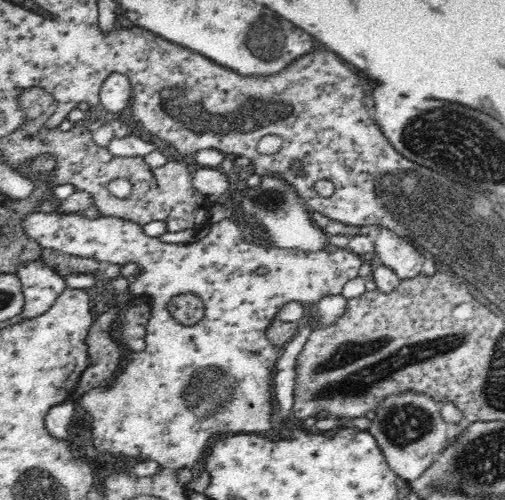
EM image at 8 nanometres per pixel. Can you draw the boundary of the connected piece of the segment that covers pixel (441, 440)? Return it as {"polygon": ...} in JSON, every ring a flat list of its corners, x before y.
{"polygon":[[403,390,385,396,375,408,374,417,369,419,367,432,373,435,390,470,404,481,420,478,435,463,447,444,447,423,441,416,440,404,426,394,416,390]]}

